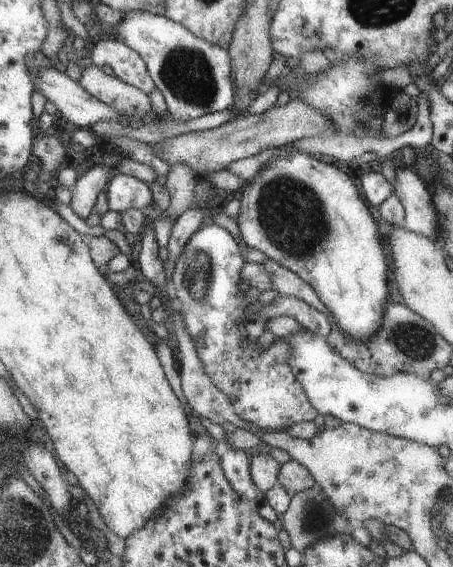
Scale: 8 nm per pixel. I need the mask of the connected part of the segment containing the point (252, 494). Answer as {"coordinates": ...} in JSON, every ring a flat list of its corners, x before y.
{"coordinates":[[241,449,222,450,222,467,230,485,238,495,269,522,277,519,277,513,269,506,265,493,254,484,250,475,249,456]]}

